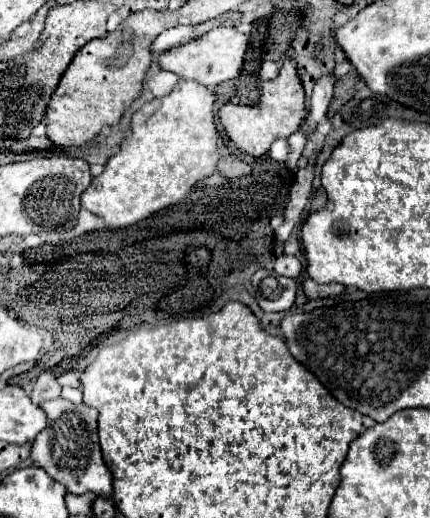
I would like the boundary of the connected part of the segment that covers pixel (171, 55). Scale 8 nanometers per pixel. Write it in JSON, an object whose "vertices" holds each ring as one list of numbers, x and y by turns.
{"vertices":[[214,27,208,33,204,33,202,37,194,39,186,45,178,45,178,47,164,51,158,57,158,65,164,71,176,73,180,79,192,79,192,81,198,81,204,87,212,89,222,81,232,81,232,79,240,77,246,47,248,47,248,35,238,33,234,27]]}

